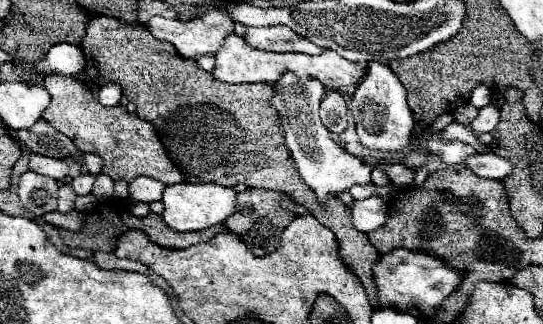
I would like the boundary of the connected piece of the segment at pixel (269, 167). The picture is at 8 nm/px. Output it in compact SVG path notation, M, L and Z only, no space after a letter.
M93 17L87 33L81 43L81 51L85 55L85 73L97 83L99 87L115 81L121 85L123 95L137 105L137 115L149 123L155 125L157 135L169 155L169 159L175 163L175 167L183 173L187 183L217 183L225 187L233 187L237 183L243 183L247 187L263 187L271 191L281 191L291 195L299 205L307 207L313 217L317 217L327 229L331 229L339 241L339 253L345 261L345 265L361 279L361 283L367 289L369 303L375 307L379 305L379 295L375 293L375 279L371 275L371 269L375 261L379 261L377 249L371 245L365 233L357 231L351 221L351 209L343 205L339 199L335 201L329 197L327 203L319 203L315 193L301 181L297 175L295 163L283 143L283 129L281 121L275 113L275 109L269 105L271 99L271 85L267 83L221 83L211 77L211 73L203 71L195 59L179 57L177 49L171 43L159 41L151 35L147 25L125 25L123 21L115 17Z

